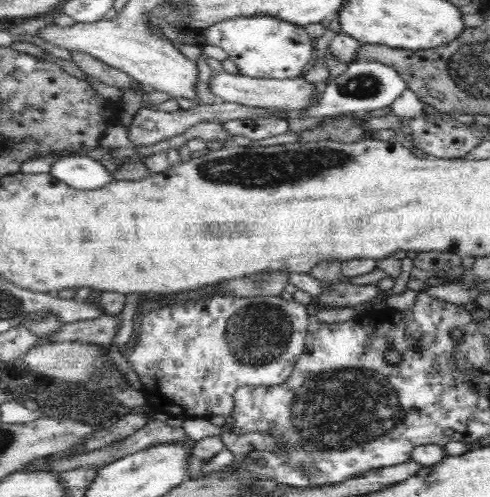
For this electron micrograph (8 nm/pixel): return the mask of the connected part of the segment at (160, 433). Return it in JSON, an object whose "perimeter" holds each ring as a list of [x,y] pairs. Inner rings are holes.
{"perimeter":[[[149,412],[148,415],[147,425],[125,440],[120,440],[119,444],[113,443],[107,448],[76,454],[69,458],[47,459],[45,464],[49,466],[49,471],[58,474],[87,466],[103,467],[117,458],[123,458],[161,443],[178,443],[178,445],[188,445],[192,450],[194,449],[196,441],[191,440],[181,427],[169,427],[163,417],[156,416],[153,412]]]}

